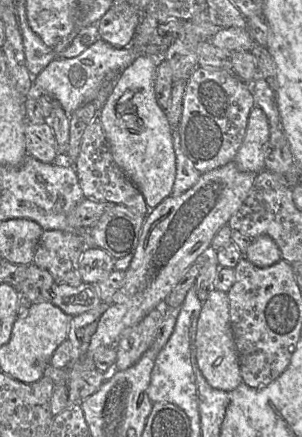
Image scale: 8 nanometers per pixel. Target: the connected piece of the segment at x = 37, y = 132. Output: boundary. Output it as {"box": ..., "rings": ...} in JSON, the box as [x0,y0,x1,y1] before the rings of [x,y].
{"box":[25,122,59,163],"rings":[[[46,122],[26,123],[25,144],[27,154],[43,163],[54,163],[59,154],[54,132]]]}

